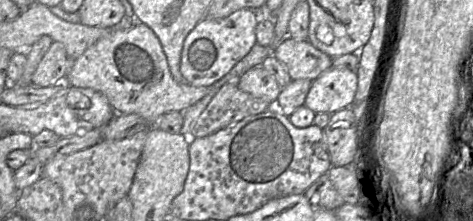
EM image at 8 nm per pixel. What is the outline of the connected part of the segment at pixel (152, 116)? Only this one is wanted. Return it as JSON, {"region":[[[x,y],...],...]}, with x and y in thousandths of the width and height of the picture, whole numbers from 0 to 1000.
{"region":[[[292,95],[277,118],[241,127],[190,208],[159,271],[135,371],[150,394],[192,398],[218,421],[245,516],[294,520],[319,570],[328,570],[347,516],[366,502],[389,507],[450,403],[446,389],[406,389],[391,367],[374,367],[362,335],[336,172],[317,122]]]}

